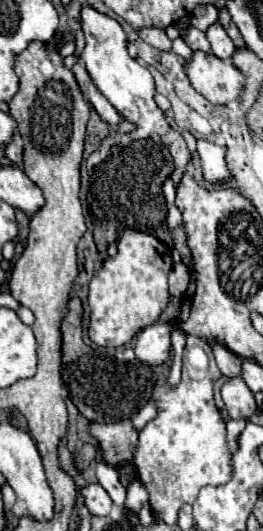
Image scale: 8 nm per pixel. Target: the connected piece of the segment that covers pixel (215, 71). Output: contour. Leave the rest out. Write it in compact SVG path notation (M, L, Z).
M194 52L186 64L186 74L194 90L198 90L212 104L230 104L240 100L240 92L246 84L244 74L230 62L214 58L214 54Z

